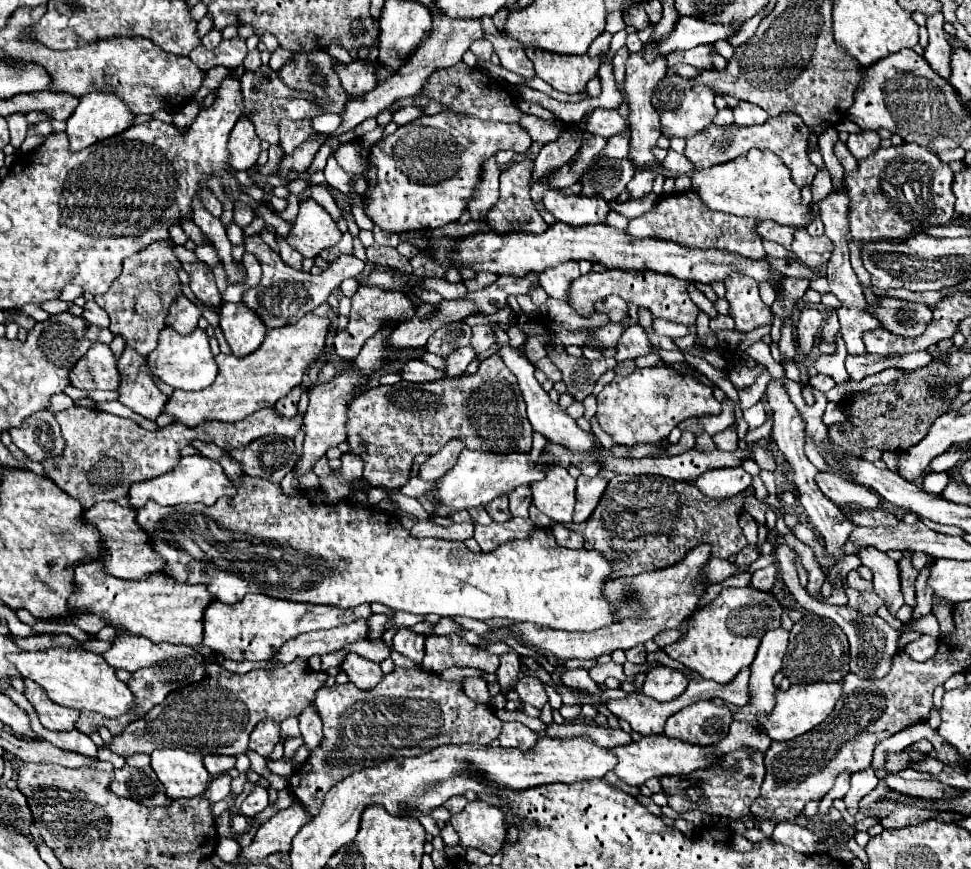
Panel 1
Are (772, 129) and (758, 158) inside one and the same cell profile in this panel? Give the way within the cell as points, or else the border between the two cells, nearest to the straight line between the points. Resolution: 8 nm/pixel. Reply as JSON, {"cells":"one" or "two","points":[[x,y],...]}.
{"cells":"two","points":[[694,170],[733,161],[735,158],[743,157],[750,149],[769,149],[782,159],[784,165],[790,170],[795,184],[801,188]]}

